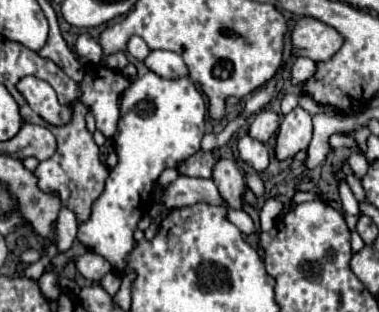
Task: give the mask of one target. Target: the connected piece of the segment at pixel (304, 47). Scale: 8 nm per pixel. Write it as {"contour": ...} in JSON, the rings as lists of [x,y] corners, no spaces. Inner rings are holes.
{"contour":[[[301,18],[301,20],[295,24],[295,28],[293,28],[293,54],[297,54],[297,56],[307,56],[307,58],[311,58],[311,60],[315,60],[315,62],[331,60],[331,58],[339,52],[339,48],[343,46],[343,42],[345,42],[343,36],[341,36],[335,28],[323,24],[323,22],[317,20],[317,18]]]}

